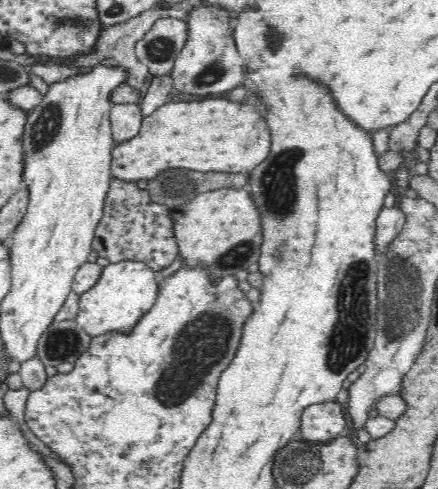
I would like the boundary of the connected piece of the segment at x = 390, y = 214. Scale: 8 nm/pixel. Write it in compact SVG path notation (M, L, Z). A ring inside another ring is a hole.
M396 206L383 207L377 212L372 233L372 244L377 255L387 253L386 248L400 230L405 216L400 213Z

